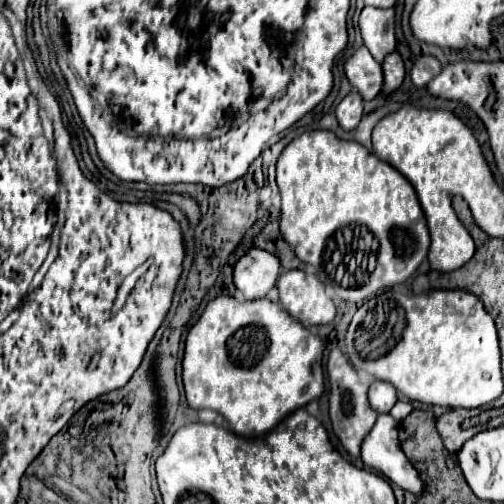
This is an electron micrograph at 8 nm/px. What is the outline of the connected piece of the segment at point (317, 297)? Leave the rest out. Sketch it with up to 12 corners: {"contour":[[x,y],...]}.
{"contour":[[316,275],[278,277],[282,307],[294,319],[322,325],[336,307]]}

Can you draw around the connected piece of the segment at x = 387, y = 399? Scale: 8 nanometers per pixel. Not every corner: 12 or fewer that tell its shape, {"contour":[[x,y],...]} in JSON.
{"contour":[[374,379],[368,389],[370,407],[390,413],[398,401],[396,389]]}

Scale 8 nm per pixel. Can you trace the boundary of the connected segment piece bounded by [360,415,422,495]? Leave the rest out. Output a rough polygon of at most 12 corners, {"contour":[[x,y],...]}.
{"contour":[[378,415],[362,461],[404,491],[422,479],[398,443],[398,423]]}

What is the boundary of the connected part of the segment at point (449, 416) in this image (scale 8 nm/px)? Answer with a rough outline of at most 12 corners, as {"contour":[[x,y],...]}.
{"contour":[[464,409],[446,411],[436,429],[446,447],[458,451],[466,441]]}

